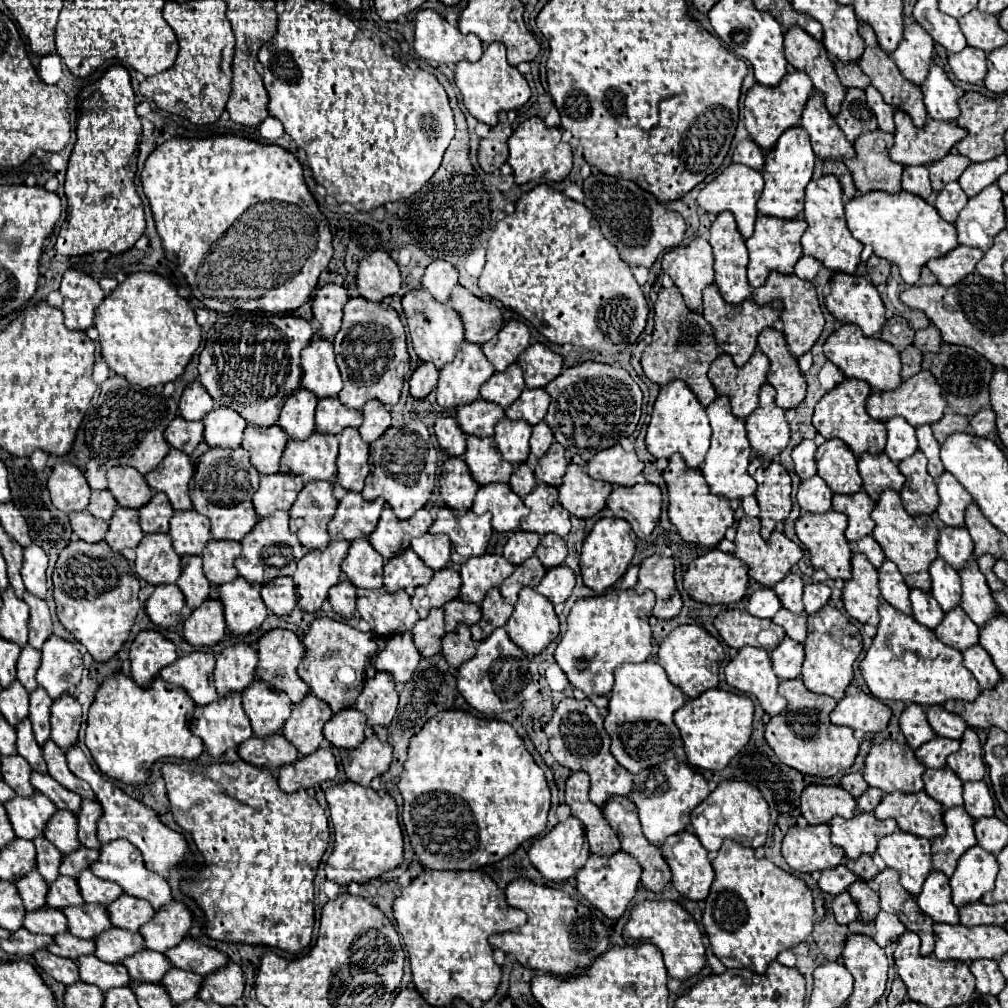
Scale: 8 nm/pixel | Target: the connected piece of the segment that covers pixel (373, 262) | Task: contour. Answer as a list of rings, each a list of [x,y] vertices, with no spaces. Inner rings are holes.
[[[376,250],[366,256],[356,272],[356,286],[360,296],[380,302],[400,290],[402,276],[398,264],[386,250]]]

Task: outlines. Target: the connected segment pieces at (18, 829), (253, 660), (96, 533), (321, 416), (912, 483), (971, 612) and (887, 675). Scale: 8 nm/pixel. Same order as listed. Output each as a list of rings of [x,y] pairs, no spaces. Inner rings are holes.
[[[40,792],[30,798],[16,796],[14,800],[10,800],[10,804],[6,802],[10,824],[18,838],[24,840],[36,840],[38,836],[44,836],[44,828],[56,810],[58,808],[54,808],[54,804],[46,800],[46,796],[42,796]]]
[[[246,642],[224,648],[214,668],[214,684],[218,694],[224,696],[232,690],[240,692],[242,688],[250,686],[254,680],[256,664],[258,664],[258,654]]]
[[[88,510],[86,512],[70,512],[70,526],[72,526],[74,534],[86,542],[104,540],[104,534],[108,530],[108,522],[98,520],[96,516],[90,516]]]
[[[326,398],[318,400],[316,406],[316,430],[338,434],[346,426],[360,426],[362,424],[362,412],[354,408],[346,408],[338,398]]]
[[[916,450],[910,458],[902,460],[900,472],[906,476],[906,484],[900,492],[902,504],[908,514],[932,514],[938,508],[936,482],[926,470],[926,456],[922,450]]]
[[[970,564],[966,572],[960,572],[962,578],[962,608],[964,612],[978,624],[984,626],[984,622],[998,612],[998,606],[992,598],[992,592],[978,568],[978,564]]]
[[[880,604],[878,632],[860,662],[860,674],[870,692],[880,700],[916,702],[922,706],[944,704],[946,700],[976,700],[980,694],[978,682],[962,664],[962,652],[942,644],[934,632],[912,616],[898,612],[892,604]]]

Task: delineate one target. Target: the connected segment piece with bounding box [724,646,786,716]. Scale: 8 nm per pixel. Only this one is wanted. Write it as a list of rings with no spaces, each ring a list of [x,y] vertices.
[[[752,646],[740,648],[738,656],[724,668],[724,676],[736,690],[754,694],[770,716],[784,712],[786,698],[778,694],[778,676],[774,676],[766,650]]]

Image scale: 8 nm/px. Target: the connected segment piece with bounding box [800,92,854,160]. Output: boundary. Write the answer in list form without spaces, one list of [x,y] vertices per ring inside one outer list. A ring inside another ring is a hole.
[[[814,92],[806,102],[800,126],[810,134],[812,150],[820,160],[854,156],[854,146],[846,140],[846,136],[842,136],[842,130],[836,126],[834,116],[826,112],[824,96],[820,92]]]

